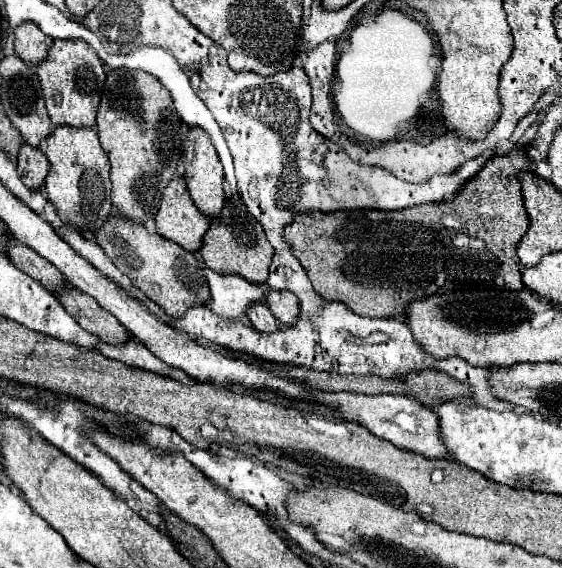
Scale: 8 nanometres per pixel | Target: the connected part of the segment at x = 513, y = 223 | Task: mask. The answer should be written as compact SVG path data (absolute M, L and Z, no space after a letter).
M518 145L508 153L488 159L484 169L470 179L450 203L416 205L400 211L310 211L296 215L294 221L284 227L282 235L294 257L306 269L316 293L328 301L340 301L356 315L364 317L404 317L406 305L414 299L456 289L462 283L482 283L482 287L520 291L524 285L520 279L516 247L530 225L518 181L518 173L522 171L536 171L528 159L526 145Z

